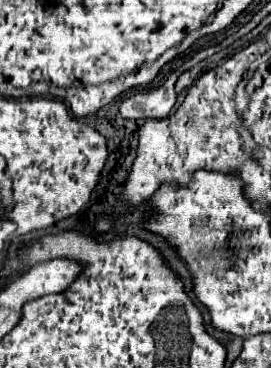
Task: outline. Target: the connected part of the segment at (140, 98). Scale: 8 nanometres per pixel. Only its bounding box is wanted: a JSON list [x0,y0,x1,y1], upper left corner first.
[120,74,176,120]

